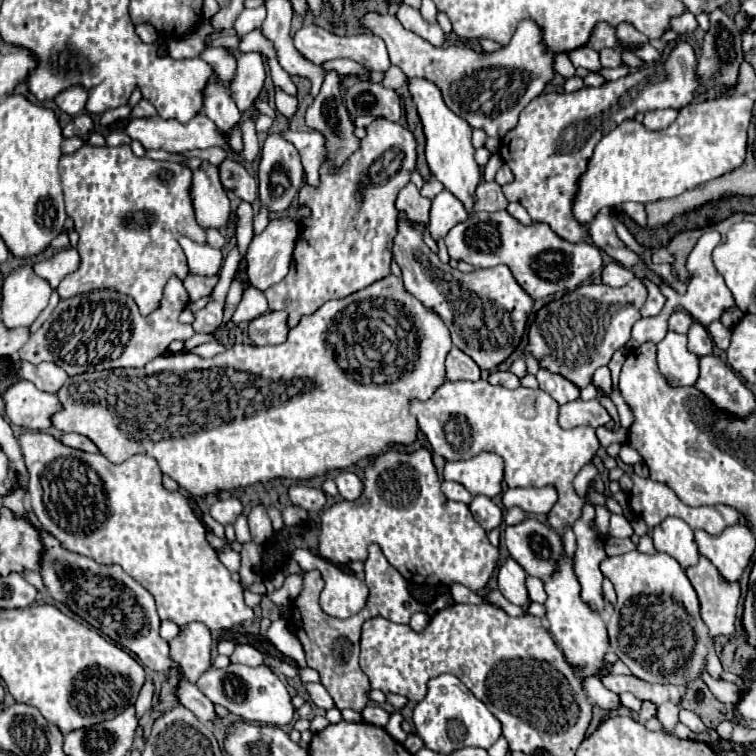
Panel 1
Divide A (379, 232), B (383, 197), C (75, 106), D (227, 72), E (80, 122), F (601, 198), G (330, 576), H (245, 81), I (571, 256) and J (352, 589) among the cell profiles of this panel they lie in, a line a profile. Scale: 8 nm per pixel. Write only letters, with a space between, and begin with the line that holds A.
A B
C
D
E
F
G J
H
I

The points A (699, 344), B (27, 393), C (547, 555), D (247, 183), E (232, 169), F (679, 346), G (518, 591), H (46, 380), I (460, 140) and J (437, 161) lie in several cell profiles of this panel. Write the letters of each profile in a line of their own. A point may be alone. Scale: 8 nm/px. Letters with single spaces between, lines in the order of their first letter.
A
B
C
D E
F
G
H
I J

